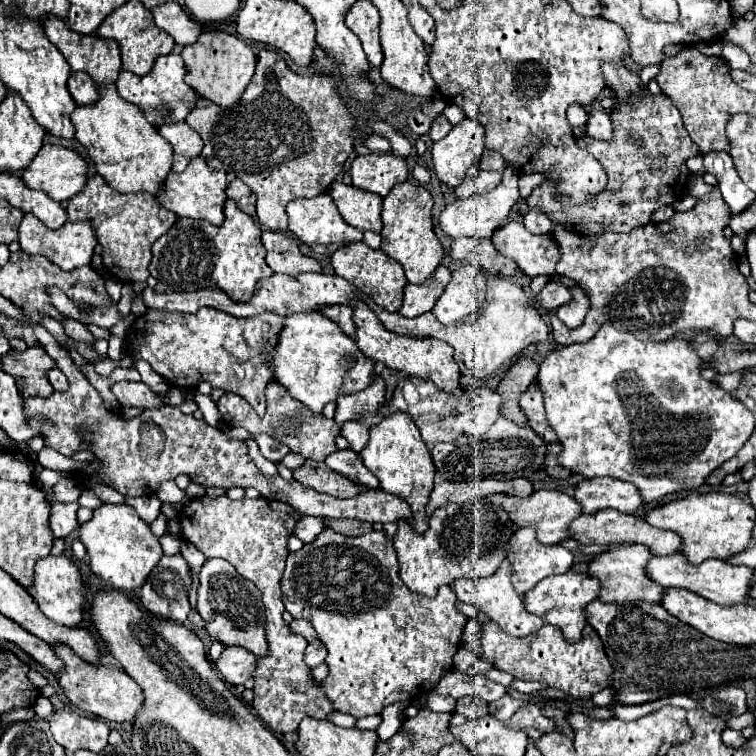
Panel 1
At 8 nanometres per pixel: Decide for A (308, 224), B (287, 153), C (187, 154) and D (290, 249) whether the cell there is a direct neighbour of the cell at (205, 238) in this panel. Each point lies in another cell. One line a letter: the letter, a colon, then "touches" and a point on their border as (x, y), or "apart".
A: apart
B: touches (258, 223)
C: apart
D: touches (265, 252)

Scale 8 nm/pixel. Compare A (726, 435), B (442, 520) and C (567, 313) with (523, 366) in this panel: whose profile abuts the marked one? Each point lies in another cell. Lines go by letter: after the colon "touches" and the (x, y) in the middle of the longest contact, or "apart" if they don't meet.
A: touches (537, 372)
B: apart
C: apart

